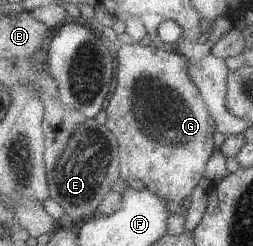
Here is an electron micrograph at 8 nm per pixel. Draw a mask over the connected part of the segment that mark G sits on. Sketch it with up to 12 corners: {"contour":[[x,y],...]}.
{"contour":[[119,44],[121,178],[180,205],[217,130],[190,60]]}

